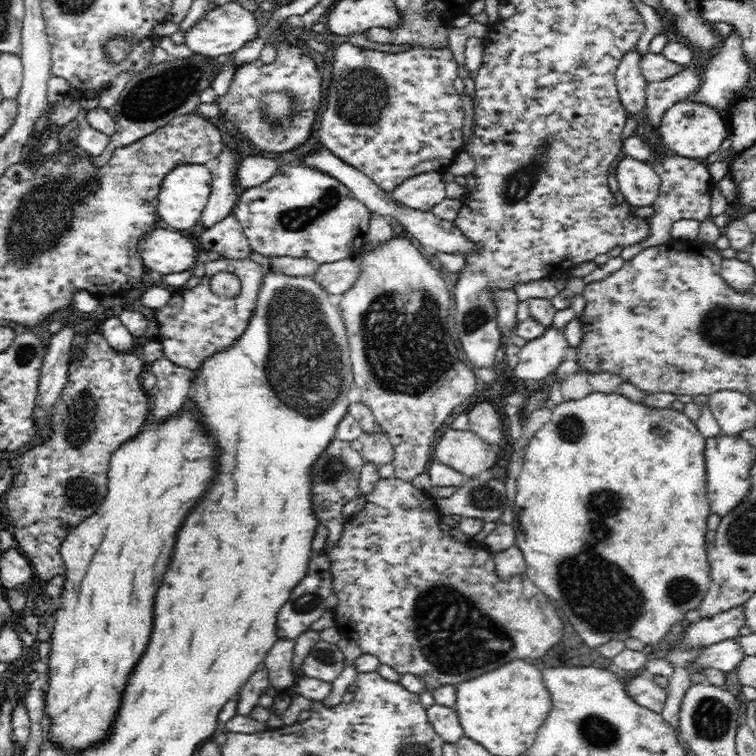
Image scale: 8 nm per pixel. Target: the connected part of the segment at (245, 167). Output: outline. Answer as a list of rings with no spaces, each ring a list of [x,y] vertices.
[[[249,156],[236,166],[236,183],[244,190],[270,180],[278,172],[276,160],[262,156]]]

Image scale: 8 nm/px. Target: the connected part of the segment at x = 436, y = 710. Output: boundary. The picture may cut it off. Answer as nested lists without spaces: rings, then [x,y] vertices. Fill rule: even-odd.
[[[435,703],[427,708],[426,712],[428,722],[445,743],[456,744],[460,738],[464,737],[464,731],[454,707]]]

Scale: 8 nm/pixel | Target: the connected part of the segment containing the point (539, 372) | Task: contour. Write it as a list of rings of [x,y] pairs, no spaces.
[[[548,327],[542,336],[529,340],[521,348],[520,361],[513,370],[514,378],[520,383],[548,378],[555,373],[560,363],[566,361],[570,348],[562,329]]]

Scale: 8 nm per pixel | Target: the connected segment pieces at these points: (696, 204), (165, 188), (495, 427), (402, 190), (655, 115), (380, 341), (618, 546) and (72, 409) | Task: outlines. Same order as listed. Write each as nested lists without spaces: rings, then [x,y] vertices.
[[[667,150],[667,152],[664,152],[664,154],[660,154],[659,152],[656,153],[660,155],[660,158],[656,159],[651,166],[659,176],[660,184],[656,200],[651,204],[651,207],[654,209],[654,216],[651,216],[648,219],[649,235],[644,240],[641,240],[638,244],[633,244],[622,249],[621,257],[625,261],[634,258],[634,256],[636,256],[641,250],[666,244],[670,240],[673,240],[671,236],[671,228],[674,222],[686,219],[699,220],[702,222],[702,220],[710,216],[710,192],[714,188],[714,183],[710,177],[710,173],[708,173],[707,164],[704,163],[703,160],[690,160],[688,158],[678,156],[671,150]]]
[[[180,164],[170,170],[162,181],[157,196],[159,224],[168,224],[174,231],[188,230],[200,222],[201,214],[211,193],[211,172],[204,164]]]
[[[490,402],[476,404],[467,412],[467,415],[470,421],[470,431],[481,440],[497,448],[498,444],[506,439],[502,430],[502,418]]]
[[[432,171],[409,178],[391,191],[390,197],[406,208],[430,211],[447,197],[443,173]]]
[[[694,64],[684,65],[674,76],[646,85],[645,110],[648,123],[658,131],[662,115],[673,104],[686,100],[701,85],[702,76]]]
[[[398,231],[394,238],[390,238],[388,242],[374,246],[374,250],[363,250],[361,252],[362,264],[360,264],[360,274],[358,280],[350,286],[350,290],[346,290],[339,302],[339,310],[342,319],[346,322],[346,330],[348,330],[348,342],[350,342],[350,356],[352,356],[352,372],[354,372],[354,384],[362,391],[362,399],[360,402],[366,404],[370,408],[375,422],[380,425],[382,431],[386,431],[390,442],[394,447],[394,460],[391,464],[394,467],[394,474],[396,477],[411,482],[418,474],[422,474],[428,468],[432,461],[430,450],[432,444],[439,439],[440,433],[445,430],[444,422],[452,410],[469,398],[476,390],[477,380],[473,371],[468,369],[468,366],[460,360],[460,354],[452,341],[450,332],[448,332],[448,310],[450,310],[450,292],[448,286],[442,276],[439,275],[438,270],[430,264],[428,259],[424,257],[421,252],[422,248],[416,248],[412,245],[411,240],[400,235]]]
[[[592,392],[592,394],[588,394],[588,396],[582,398],[581,400],[570,400],[568,402],[558,404],[558,406],[552,410],[550,421],[546,420],[544,426],[542,426],[542,428],[536,432],[536,435],[528,441],[527,447],[525,448],[522,468],[518,474],[518,479],[516,480],[517,494],[515,498],[515,505],[518,506],[518,508],[522,508],[522,510],[516,514],[514,520],[514,522],[520,524],[520,530],[515,532],[515,545],[522,551],[523,557],[525,558],[525,576],[530,579],[530,581],[532,581],[534,585],[536,585],[546,596],[548,596],[550,600],[554,600],[554,602],[558,604],[558,606],[556,606],[556,610],[560,610],[560,612],[568,618],[568,622],[574,626],[574,630],[576,630],[576,632],[578,632],[578,636],[586,642],[586,646],[597,649],[599,646],[607,644],[612,640],[626,641],[628,638],[636,638],[650,649],[659,648],[665,643],[666,635],[670,632],[670,628],[672,628],[674,624],[678,624],[678,622],[685,622],[686,612],[690,612],[690,610],[698,608],[702,600],[704,600],[706,591],[710,588],[710,584],[712,582],[712,577],[710,577],[710,563],[706,552],[707,544],[706,540],[704,540],[704,538],[706,538],[704,534],[706,534],[706,530],[708,530],[708,528],[706,528],[706,522],[708,522],[708,516],[710,516],[710,506],[708,506],[708,500],[706,500],[707,480],[704,458],[705,441],[706,439],[702,437],[702,434],[700,434],[696,424],[690,421],[690,418],[688,418],[682,411],[677,411],[670,406],[666,408],[649,408],[645,405],[630,401],[628,398],[625,398],[625,396],[620,394],[620,392],[614,392],[612,394]]]
[[[99,333],[88,336],[82,351],[82,358],[72,360],[68,383],[50,415],[49,424],[54,434],[50,440],[24,452],[20,470],[14,476],[3,500],[3,510],[10,520],[16,547],[28,558],[34,572],[46,581],[54,576],[65,576],[62,541],[69,530],[100,509],[106,499],[108,470],[114,450],[141,434],[151,420],[149,396],[140,381],[147,362],[136,354],[114,350]]]

